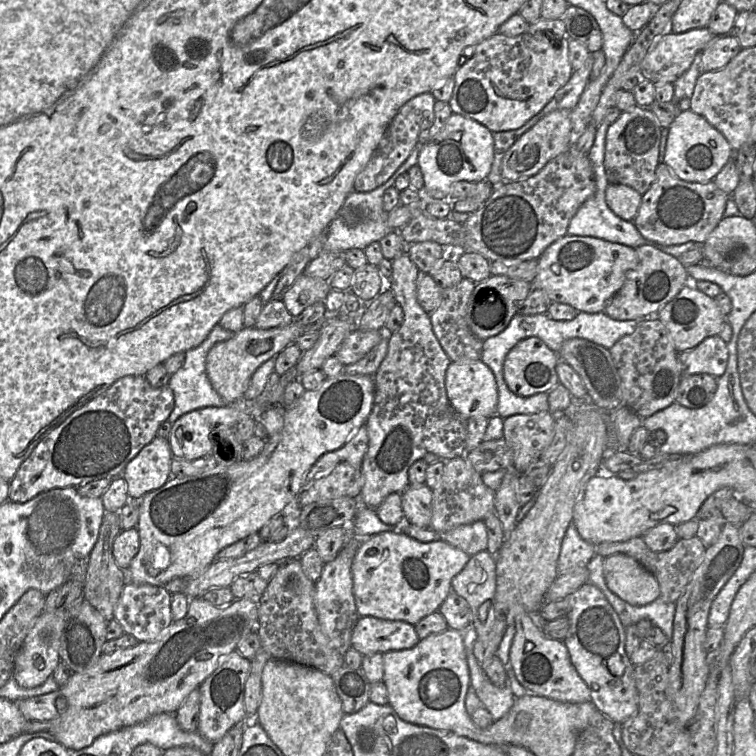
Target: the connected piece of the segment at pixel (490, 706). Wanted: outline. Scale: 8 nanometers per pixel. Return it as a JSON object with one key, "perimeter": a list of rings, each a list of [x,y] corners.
{"perimeter":[[[468,629],[464,633],[470,686],[477,694],[481,705],[489,711],[494,721],[497,721],[511,709],[516,700],[509,685],[509,678],[506,685],[495,686],[474,657],[472,629]]]}

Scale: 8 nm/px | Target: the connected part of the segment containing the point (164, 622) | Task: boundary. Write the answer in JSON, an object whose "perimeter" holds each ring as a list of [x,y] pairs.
{"perimeter":[[[128,581],[115,607],[114,618],[120,623],[124,633],[134,636],[140,642],[152,641],[173,622],[171,601],[172,595],[163,586]]]}

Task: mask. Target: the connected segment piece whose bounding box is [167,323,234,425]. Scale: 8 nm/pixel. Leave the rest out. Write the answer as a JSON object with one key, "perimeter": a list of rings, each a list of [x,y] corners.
{"perimeter":[[[217,323],[200,345],[185,352],[185,361],[182,367],[171,375],[170,381],[168,382],[168,387],[174,394],[174,408],[167,419],[171,425],[173,425],[182,415],[196,409],[229,405],[225,404],[210,383],[206,372],[206,356],[216,343],[228,340],[233,336],[233,332],[225,330]]]}

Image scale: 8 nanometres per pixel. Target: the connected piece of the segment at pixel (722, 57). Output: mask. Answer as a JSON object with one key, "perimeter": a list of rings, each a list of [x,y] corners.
{"perimeter":[[[733,34],[714,35],[701,52],[702,72],[724,67],[741,50],[742,47]]]}

